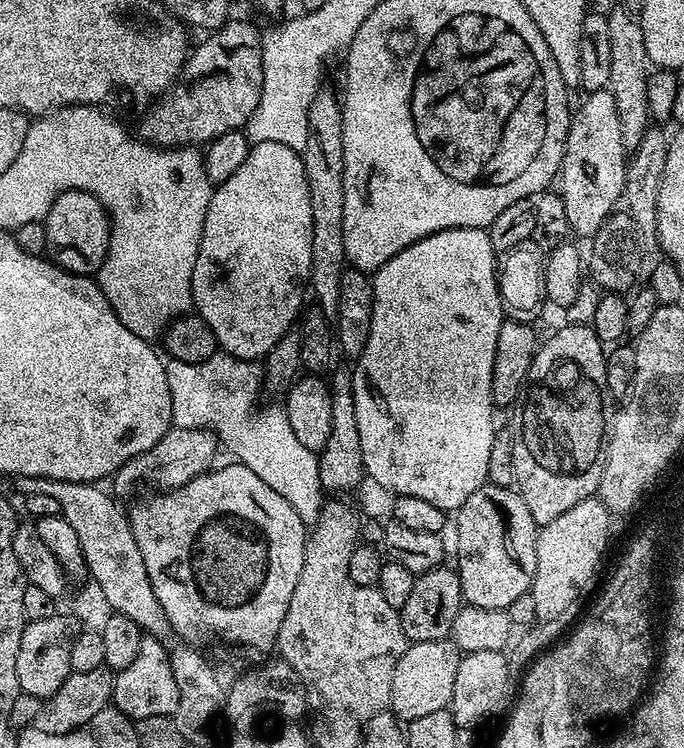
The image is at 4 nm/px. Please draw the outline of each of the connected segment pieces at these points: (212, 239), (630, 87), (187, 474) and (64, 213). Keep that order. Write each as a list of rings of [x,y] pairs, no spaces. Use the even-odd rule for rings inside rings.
[[[253,143],[246,154],[246,162],[242,162],[242,166],[238,166],[238,170],[234,170],[234,174],[230,174],[230,178],[226,178],[226,182],[215,185],[212,197],[210,198],[209,209],[206,210],[205,228],[202,230],[197,261],[194,262],[192,308],[194,309],[195,315],[202,317],[206,322],[206,326],[210,326],[210,330],[214,334],[221,353],[233,356],[239,360],[259,361],[261,358],[267,357],[268,352],[286,333],[293,331],[294,325],[297,323],[298,317],[305,307],[304,288],[306,292],[306,281],[312,275],[313,226],[314,214],[310,206],[310,186],[306,182],[304,158],[299,151],[291,149],[288,143]]]
[[[617,4],[607,11],[607,25],[610,28],[610,82],[609,91],[614,96],[618,112],[622,142],[627,146],[635,146],[650,127],[650,111],[648,80],[650,77],[650,61],[646,54],[645,32],[641,28],[639,17],[629,11],[623,4]]]
[[[175,426],[168,429],[158,442],[150,450],[130,458],[111,477],[110,488],[117,497],[128,496],[136,488],[136,480],[145,480],[148,484],[153,484],[153,489],[167,490],[177,488],[186,482],[193,480],[196,476],[201,476],[213,467],[212,459],[216,456],[218,449],[218,437],[215,432],[209,432],[207,428],[177,428]]]
[[[63,192],[53,202],[42,221],[48,243],[47,255],[60,267],[79,276],[96,274],[107,258],[108,211],[89,192]]]

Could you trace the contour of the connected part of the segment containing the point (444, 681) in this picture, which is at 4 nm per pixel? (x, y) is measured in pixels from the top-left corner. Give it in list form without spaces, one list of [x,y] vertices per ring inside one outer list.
[[[451,638],[434,642],[409,643],[402,658],[398,658],[398,666],[394,666],[394,682],[390,685],[390,702],[388,703],[392,715],[401,722],[409,722],[423,718],[434,711],[447,709],[454,691],[454,680],[457,677],[458,662],[461,657],[460,649]]]

